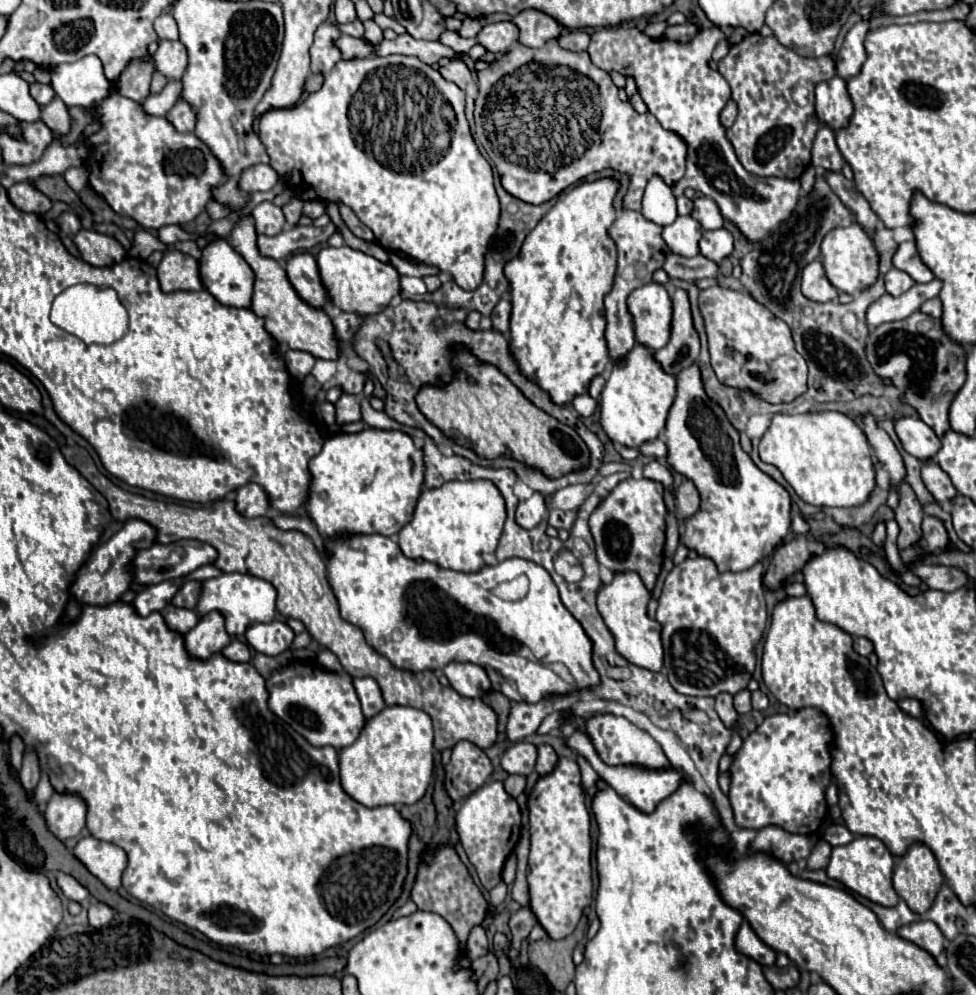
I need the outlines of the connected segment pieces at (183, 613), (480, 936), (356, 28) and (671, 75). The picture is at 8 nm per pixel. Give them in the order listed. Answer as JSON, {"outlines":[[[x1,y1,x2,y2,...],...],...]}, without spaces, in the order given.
{"outlines":[[[167,605,161,615,165,617,165,623,171,631,179,633,179,635,185,635,189,633,189,629,193,629,193,625,197,625,197,615,195,611,189,611,189,609,177,609,173,605]],[[475,925,467,937,467,957,477,959,487,953,487,935,483,925]],[[359,19,353,21,352,23,338,25,338,28,342,33,357,38,362,38,365,32,364,26]],[[623,21,615,27,597,29,591,35,589,57,603,71,617,71,625,77,633,77,641,99,657,121,685,141,687,173,679,183,675,183,675,195,679,197,687,187,701,191,705,197,717,201,723,217,731,219,747,239,761,241,791,215,801,185,795,179,753,177,737,161,735,149,727,139,727,129,719,119,721,109,731,99,731,89,725,77,709,67,711,53,721,39,725,39,725,35,719,27,701,29,697,37,687,43,669,41,665,37,651,39,637,29,635,21]]]}

